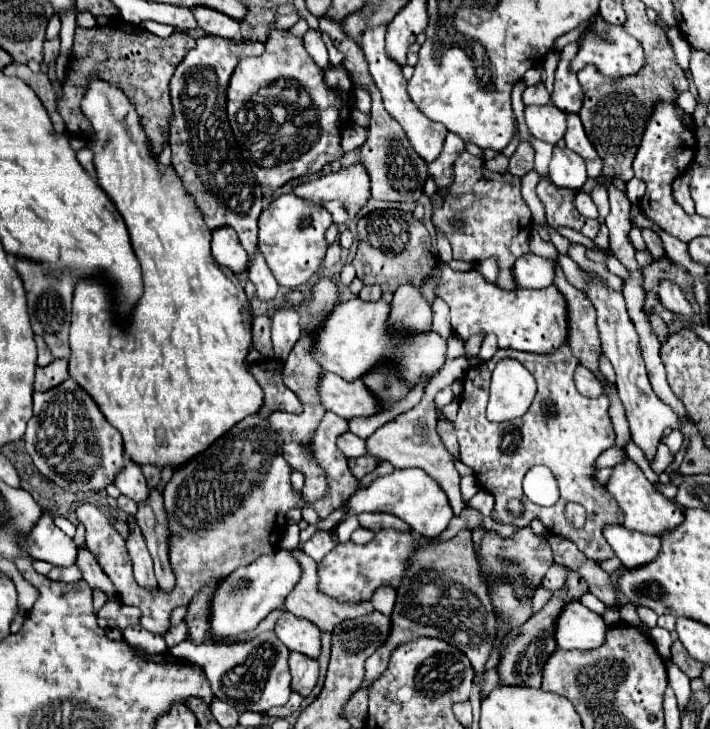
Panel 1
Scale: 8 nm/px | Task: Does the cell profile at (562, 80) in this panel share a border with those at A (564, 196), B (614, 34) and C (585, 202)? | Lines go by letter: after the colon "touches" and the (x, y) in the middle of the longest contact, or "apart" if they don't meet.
A: apart
B: touches (573, 58)
C: apart

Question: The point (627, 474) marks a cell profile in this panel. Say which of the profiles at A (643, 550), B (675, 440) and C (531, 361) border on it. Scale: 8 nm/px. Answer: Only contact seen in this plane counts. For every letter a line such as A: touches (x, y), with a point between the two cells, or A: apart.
A: touches (639, 530)
B: apart
C: touches (615, 502)

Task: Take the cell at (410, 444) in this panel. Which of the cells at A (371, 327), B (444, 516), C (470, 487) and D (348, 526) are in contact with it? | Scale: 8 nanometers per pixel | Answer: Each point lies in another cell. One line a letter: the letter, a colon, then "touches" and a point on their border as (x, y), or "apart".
A: touches (438, 370)
B: touches (434, 481)
C: touches (460, 492)
D: apart

